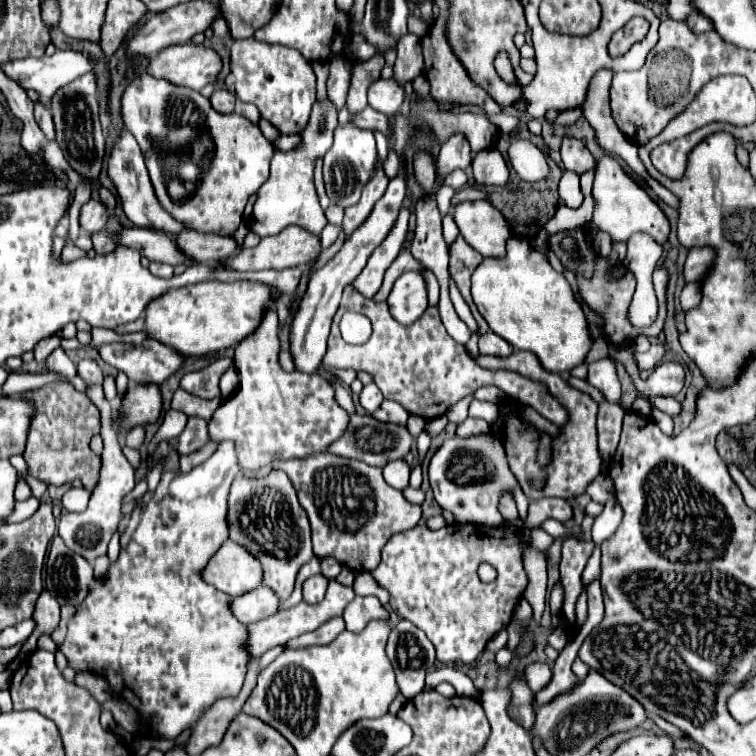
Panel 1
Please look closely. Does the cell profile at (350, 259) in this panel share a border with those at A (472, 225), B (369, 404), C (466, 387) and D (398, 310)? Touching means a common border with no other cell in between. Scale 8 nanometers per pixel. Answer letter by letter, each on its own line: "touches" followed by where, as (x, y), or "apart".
A: apart
B: apart
C: touches (330, 329)
D: apart

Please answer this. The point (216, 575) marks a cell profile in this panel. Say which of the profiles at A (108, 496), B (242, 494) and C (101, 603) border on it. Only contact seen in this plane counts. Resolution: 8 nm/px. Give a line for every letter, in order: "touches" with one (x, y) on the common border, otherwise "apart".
A: apart
B: touches (251, 555)
C: touches (211, 584)

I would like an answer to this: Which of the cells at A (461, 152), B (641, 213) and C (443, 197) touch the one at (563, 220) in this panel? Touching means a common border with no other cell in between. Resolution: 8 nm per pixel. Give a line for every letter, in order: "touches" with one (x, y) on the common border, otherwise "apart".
A: apart
B: touches (593, 207)
C: apart

